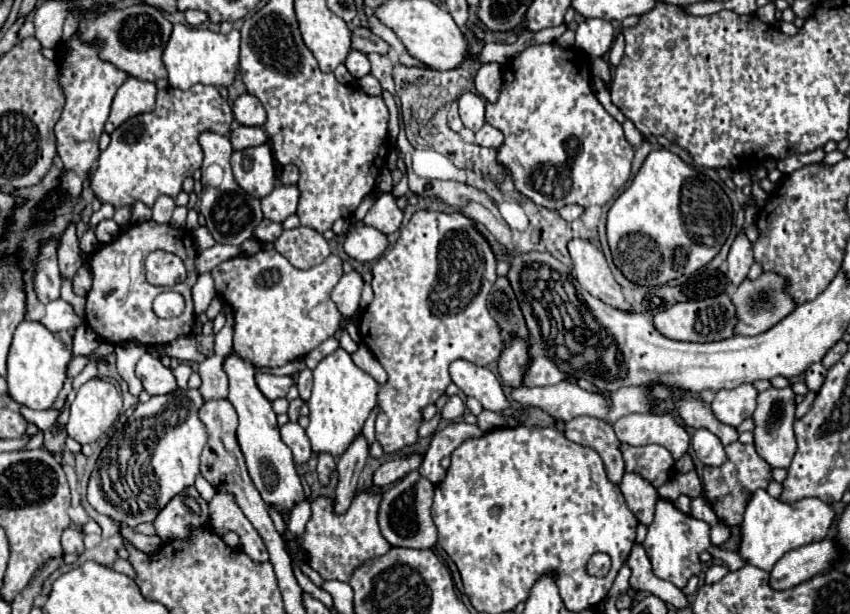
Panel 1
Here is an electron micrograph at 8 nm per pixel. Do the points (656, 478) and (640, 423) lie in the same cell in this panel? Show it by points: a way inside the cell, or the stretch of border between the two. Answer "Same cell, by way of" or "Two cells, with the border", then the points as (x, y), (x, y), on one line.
Two cells, with the border (620, 443), (630, 444), (631, 446), (659, 444), (659, 446), (667, 448), (671, 452), (672, 459), (676, 461)

